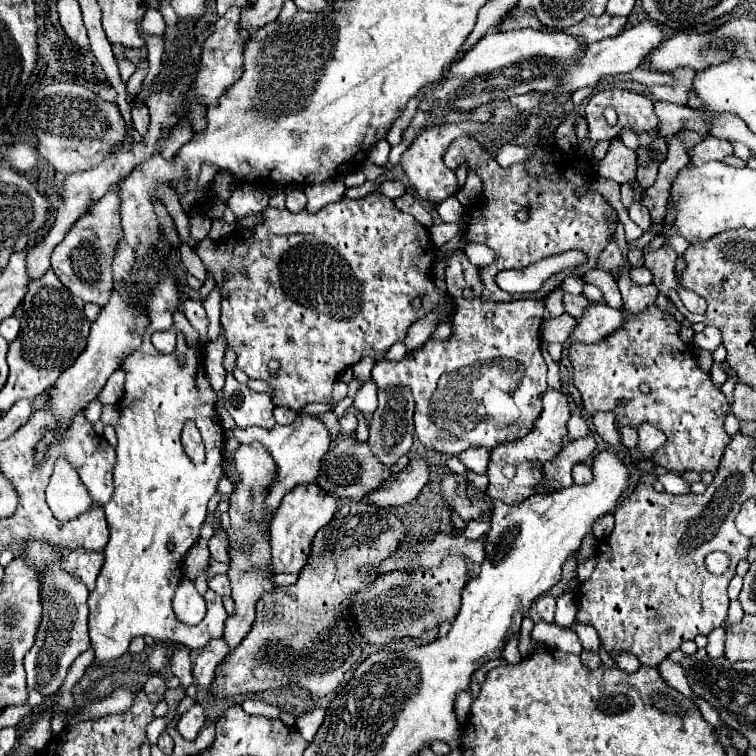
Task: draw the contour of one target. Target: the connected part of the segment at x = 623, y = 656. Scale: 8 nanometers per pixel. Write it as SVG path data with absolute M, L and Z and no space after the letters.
M610 653L610 657L616 663L616 667L622 671L636 671L640 665L640 661L630 653Z

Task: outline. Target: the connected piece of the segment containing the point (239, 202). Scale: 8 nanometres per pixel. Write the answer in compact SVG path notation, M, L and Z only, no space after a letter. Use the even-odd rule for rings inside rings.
M242 185L238 187L232 197L226 201L226 207L232 209L232 213L236 215L236 219L242 219L250 213L262 213L268 207L268 195L254 185Z

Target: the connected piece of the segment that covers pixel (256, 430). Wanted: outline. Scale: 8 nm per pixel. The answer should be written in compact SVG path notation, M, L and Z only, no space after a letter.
M300 413L294 423L290 425L276 425L274 429L262 429L262 427L248 427L248 429L232 429L226 433L226 437L236 437L240 443L254 443L254 441L260 441L272 455L276 467L278 467L278 473L276 473L276 481L270 485L268 489L268 499L266 499L266 505L268 505L268 515L264 519L264 527L268 527L270 519L272 519L272 513L274 509L280 505L282 497L292 491L296 485L304 483L304 481L310 481L314 483L318 473L320 473L320 461L322 457L326 455L328 447L330 447L330 433L326 429L326 425L318 419L318 415L308 415L308 413Z

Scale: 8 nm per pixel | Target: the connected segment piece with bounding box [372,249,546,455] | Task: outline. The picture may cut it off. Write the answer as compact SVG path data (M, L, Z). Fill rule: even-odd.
M454 249L454 251L436 251L436 261L446 261L446 285L448 285L448 293L452 295L454 303L456 303L456 311L454 311L454 329L452 329L452 335L448 341L436 341L436 339L430 339L424 343L424 347L420 347L418 351L408 351L404 359L400 361L378 361L372 369L372 379L376 381L378 389L388 389L396 383L400 385L408 385L414 393L414 399L416 399L416 413L414 413L414 425L416 425L416 435L418 439L422 441L424 447L428 449L434 449L438 453L444 453L444 455L458 455L470 447L486 447L486 449L494 449L496 445L500 443L506 443L506 441L516 441L516 439L522 439L524 435L530 433L530 429L534 427L534 421L540 417L542 413L542 393L546 391L546 363L544 363L544 357L542 357L542 351L540 351L540 323L542 323L542 315L544 315L544 299L542 301L534 301L534 299L520 299L520 301L510 301L510 303L490 303L490 301L482 301L480 297L476 297L476 293L482 293L482 283L480 283L480 269L476 265L472 265L468 261L468 257L460 251L460 249ZM464 289L472 289L474 291L474 297L472 299L466 299L462 295ZM484 311L492 311L494 313L494 319L486 319L484 317Z

